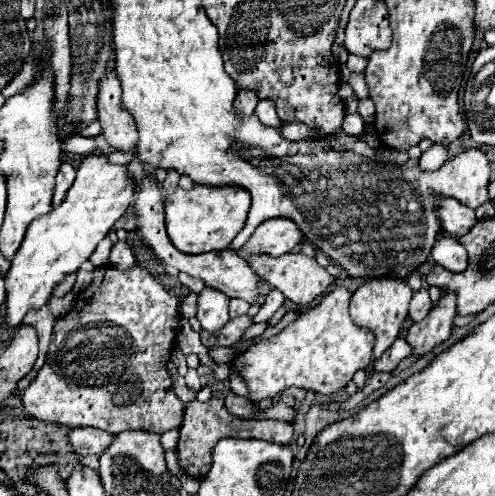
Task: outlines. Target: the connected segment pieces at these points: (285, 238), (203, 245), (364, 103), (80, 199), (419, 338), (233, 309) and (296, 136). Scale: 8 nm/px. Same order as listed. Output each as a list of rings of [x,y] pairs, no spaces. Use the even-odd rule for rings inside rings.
[[[273,218],[261,224],[255,234],[241,246],[241,256],[249,254],[267,254],[267,256],[281,256],[291,252],[297,244],[303,242],[303,234],[299,232],[297,224],[287,218]]]
[[[193,186],[193,190],[175,190],[165,200],[165,222],[167,234],[181,252],[185,254],[203,254],[213,250],[225,250],[233,238],[243,230],[247,212],[251,206],[251,196],[247,190],[237,186]]]
[[[369,98],[359,100],[357,112],[359,112],[359,116],[363,118],[363,122],[365,122],[365,124],[373,124],[373,116],[375,116],[375,104],[373,104]]]
[[[105,154],[85,156],[77,168],[77,178],[65,198],[65,204],[31,222],[25,240],[11,262],[11,270],[5,278],[7,326],[21,326],[31,308],[45,306],[55,284],[67,274],[77,272],[77,268],[91,256],[95,246],[109,234],[113,224],[133,204],[135,180],[131,178],[127,166],[111,164]]]
[[[443,294],[439,304],[427,314],[423,322],[417,322],[407,332],[407,344],[411,344],[413,356],[425,356],[435,346],[445,342],[453,330],[455,294]]]
[[[233,298],[233,300],[229,302],[229,316],[231,316],[231,318],[243,316],[243,314],[247,314],[247,310],[249,310],[249,304],[247,304],[245,300],[241,300],[241,298]]]
[[[283,122],[283,128],[281,128],[281,136],[285,140],[305,140],[309,138],[309,128],[305,124],[299,124],[299,122]]]

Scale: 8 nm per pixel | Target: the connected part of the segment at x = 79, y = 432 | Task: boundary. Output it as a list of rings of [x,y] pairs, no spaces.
[[[75,428],[69,432],[71,444],[75,448],[77,454],[85,456],[85,454],[101,454],[105,452],[105,448],[109,448],[109,444],[113,442],[115,434],[109,432],[101,432],[97,428]]]

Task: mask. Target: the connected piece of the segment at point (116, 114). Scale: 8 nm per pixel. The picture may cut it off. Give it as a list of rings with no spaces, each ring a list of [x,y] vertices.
[[[113,54],[109,60],[109,70],[101,78],[97,94],[97,118],[101,122],[101,134],[115,150],[131,150],[137,142],[135,120],[129,110],[121,104],[121,82],[117,80],[113,68]]]

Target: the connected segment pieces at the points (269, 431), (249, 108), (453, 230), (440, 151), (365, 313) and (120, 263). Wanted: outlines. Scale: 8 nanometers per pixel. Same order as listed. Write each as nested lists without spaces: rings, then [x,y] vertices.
[[[211,398],[209,402],[201,404],[201,402],[189,402],[185,408],[185,418],[183,418],[183,426],[181,426],[181,438],[179,438],[179,446],[177,446],[177,454],[179,454],[179,464],[181,468],[191,476],[191,478],[203,478],[209,468],[211,468],[211,454],[213,454],[213,446],[217,444],[217,440],[221,438],[259,438],[259,440],[267,440],[267,442],[277,442],[277,444],[291,444],[293,440],[293,426],[287,422],[279,422],[279,420],[249,420],[249,418],[239,418],[227,412],[225,402],[221,398]]]
[[[241,88],[237,98],[235,98],[235,112],[239,116],[251,116],[255,106],[257,106],[257,102],[259,102],[259,98],[257,98],[257,94],[253,90]]]
[[[443,198],[441,200],[441,208],[439,208],[439,216],[443,222],[443,230],[449,236],[465,236],[465,232],[469,232],[469,228],[473,228],[473,224],[477,224],[477,216],[475,210],[463,206],[457,200],[449,200]]]
[[[437,144],[437,146],[431,146],[429,150],[423,152],[423,156],[421,156],[421,160],[419,160],[419,168],[421,168],[421,170],[437,170],[437,168],[441,168],[449,158],[451,158],[451,156],[449,156],[449,148]]]
[[[375,278],[375,280],[367,280],[353,296],[351,296],[351,320],[357,326],[363,326],[367,330],[371,330],[375,334],[375,346],[373,346],[373,358],[377,360],[397,338],[399,338],[399,330],[401,324],[407,318],[407,308],[409,308],[409,300],[411,300],[413,292],[409,288],[409,284],[405,280],[397,280],[397,278]]]
[[[117,242],[111,250],[109,264],[113,264],[115,268],[121,268],[121,272],[125,272],[135,264],[135,256],[133,256],[133,252],[129,250],[129,246],[125,242]]]

